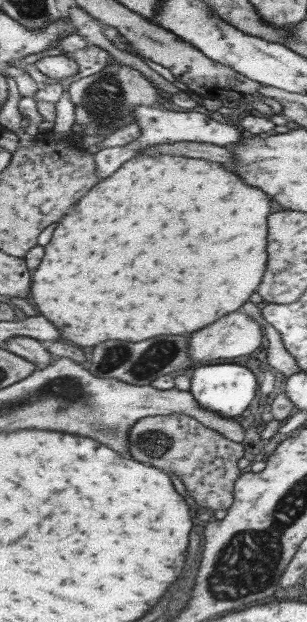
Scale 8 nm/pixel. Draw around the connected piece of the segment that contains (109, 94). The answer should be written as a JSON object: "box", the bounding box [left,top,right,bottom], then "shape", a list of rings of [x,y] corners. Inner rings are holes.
{"box":[67,58,159,138],"shape":[[[112,58],[105,71],[76,79],[67,86],[67,93],[74,106],[75,122],[83,126],[81,136],[104,135],[109,138],[115,131],[138,121],[136,109],[142,105],[159,106],[159,91],[139,71],[122,65]]]}

